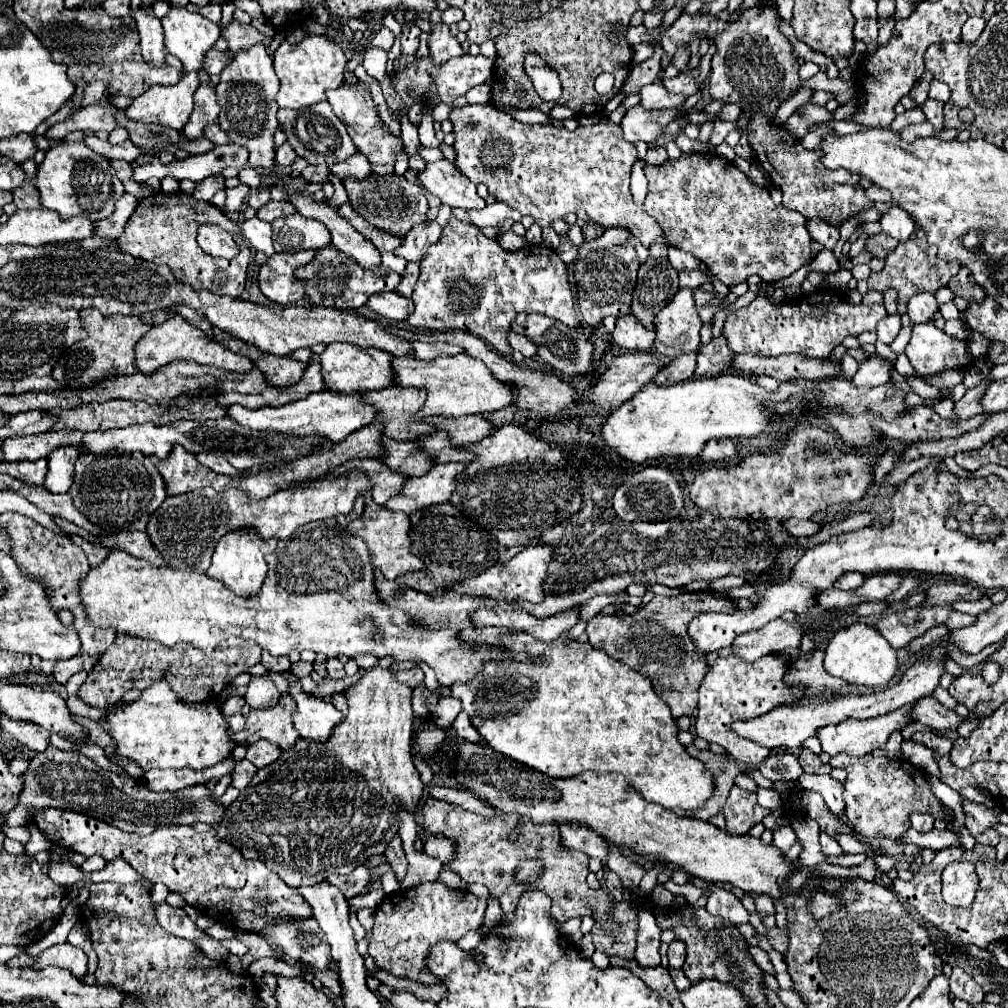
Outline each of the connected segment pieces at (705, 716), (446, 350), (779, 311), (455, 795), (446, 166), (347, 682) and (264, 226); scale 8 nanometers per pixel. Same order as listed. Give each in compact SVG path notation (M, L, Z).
M776 653L776 655L766 655L760 657L756 661L742 661L738 655L728 655L728 657L718 657L714 661L714 665L710 667L708 675L702 681L700 687L700 701L698 701L698 717L694 723L694 733L696 737L702 737L710 743L718 743L722 745L730 757L734 757L740 763L748 763L748 765L758 765L760 761L764 761L770 755L770 749L754 743L750 739L738 737L732 731L732 723L734 721L744 721L744 719L754 719L760 717L768 711L772 711L778 705L788 705L788 703L796 703L806 687L804 685L786 685L784 683L784 673L792 667L792 659Z
M412 341L414 355L416 359L434 359L438 355L458 355L464 353L460 345L450 345L450 343L422 343L422 341Z
M820 287L810 293L808 301L794 299L792 303L770 303L768 297L758 295L748 307L736 309L728 315L722 335L734 353L750 353L764 357L778 357L784 353L800 353L808 357L828 357L832 349L848 335L876 331L876 323L886 317L884 305L852 305L840 291Z
M434 787L430 791L430 796L445 800L461 806L463 809L482 815L488 819L494 816L494 810L487 807L471 791L464 789L453 789L445 787Z
M446 159L428 163L426 169L418 175L420 183L436 195L444 205L462 207L462 209L484 209L486 201L480 199L476 193L476 185L458 171L456 165L448 163Z
M360 669L354 676L345 676L339 680L327 678L327 680L321 683L314 691L309 693L318 698L343 693L349 686L355 684L362 677L363 671L363 669Z
M258 217L248 219L242 225L242 235L246 237L246 241L250 243L250 247L254 251L262 251L268 257L274 255L274 249L272 249L272 227L270 227L270 223L266 223L266 221L258 219Z

